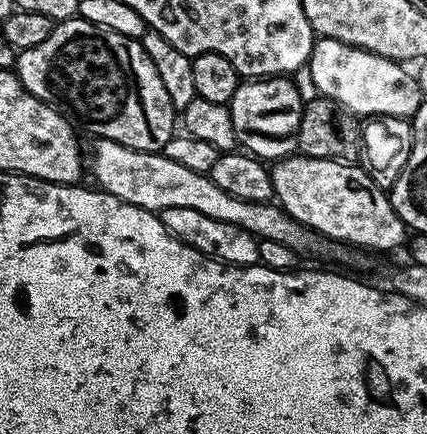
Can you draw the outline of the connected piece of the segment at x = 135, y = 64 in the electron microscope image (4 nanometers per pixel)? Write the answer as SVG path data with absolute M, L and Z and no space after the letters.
M80 16L69 17L55 24L44 43L17 54L16 72L20 83L29 93L36 95L36 99L66 114L75 126L83 125L88 132L94 133L95 138L112 139L136 151L161 153L171 137L175 136L176 111L172 107L172 99L168 99L168 90L164 88L160 74L137 37L125 37L116 31L108 31Z

